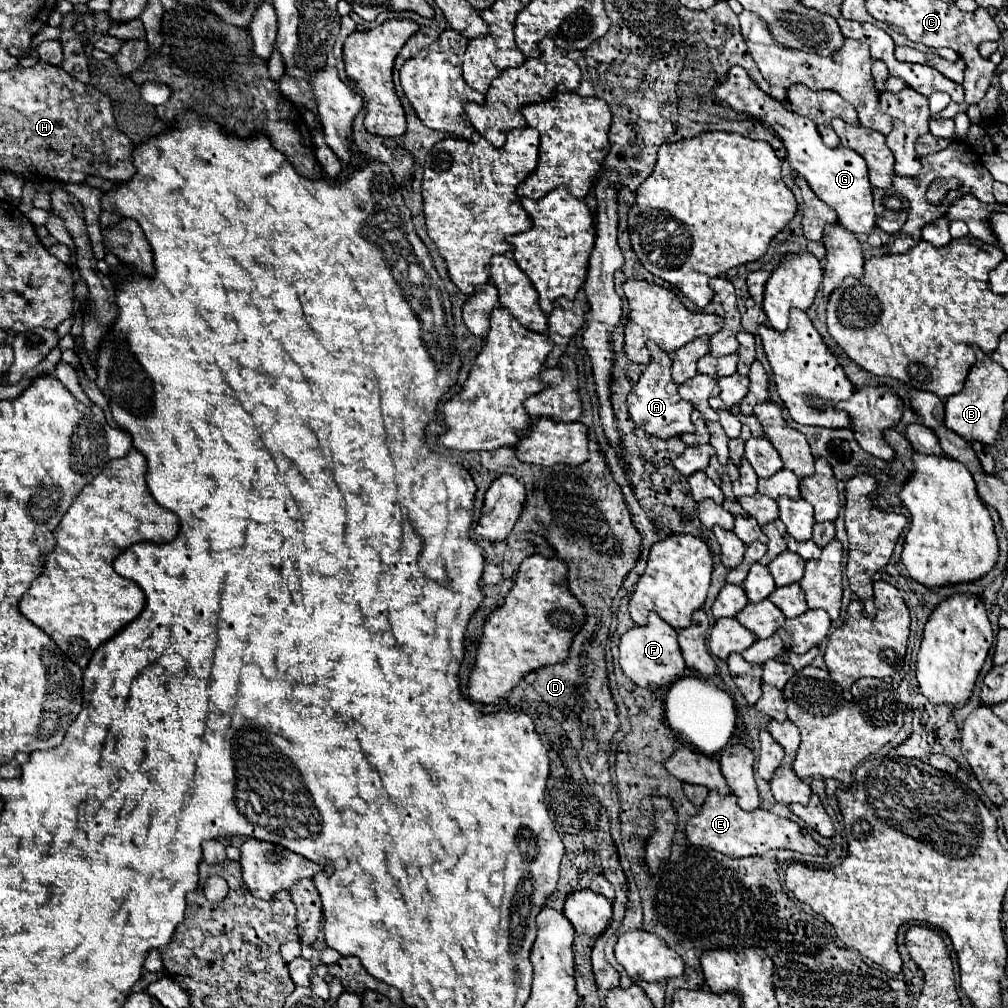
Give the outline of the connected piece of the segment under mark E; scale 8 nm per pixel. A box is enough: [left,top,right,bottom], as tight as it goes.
[685,792,821,858]

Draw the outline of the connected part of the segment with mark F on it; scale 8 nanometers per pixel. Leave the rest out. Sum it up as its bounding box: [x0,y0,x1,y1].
[619,612,685,686]

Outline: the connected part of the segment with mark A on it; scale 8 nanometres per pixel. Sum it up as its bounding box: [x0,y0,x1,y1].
[627,344,695,438]

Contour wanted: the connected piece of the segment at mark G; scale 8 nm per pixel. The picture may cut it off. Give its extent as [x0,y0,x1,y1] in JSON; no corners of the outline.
[713,66,875,234]

